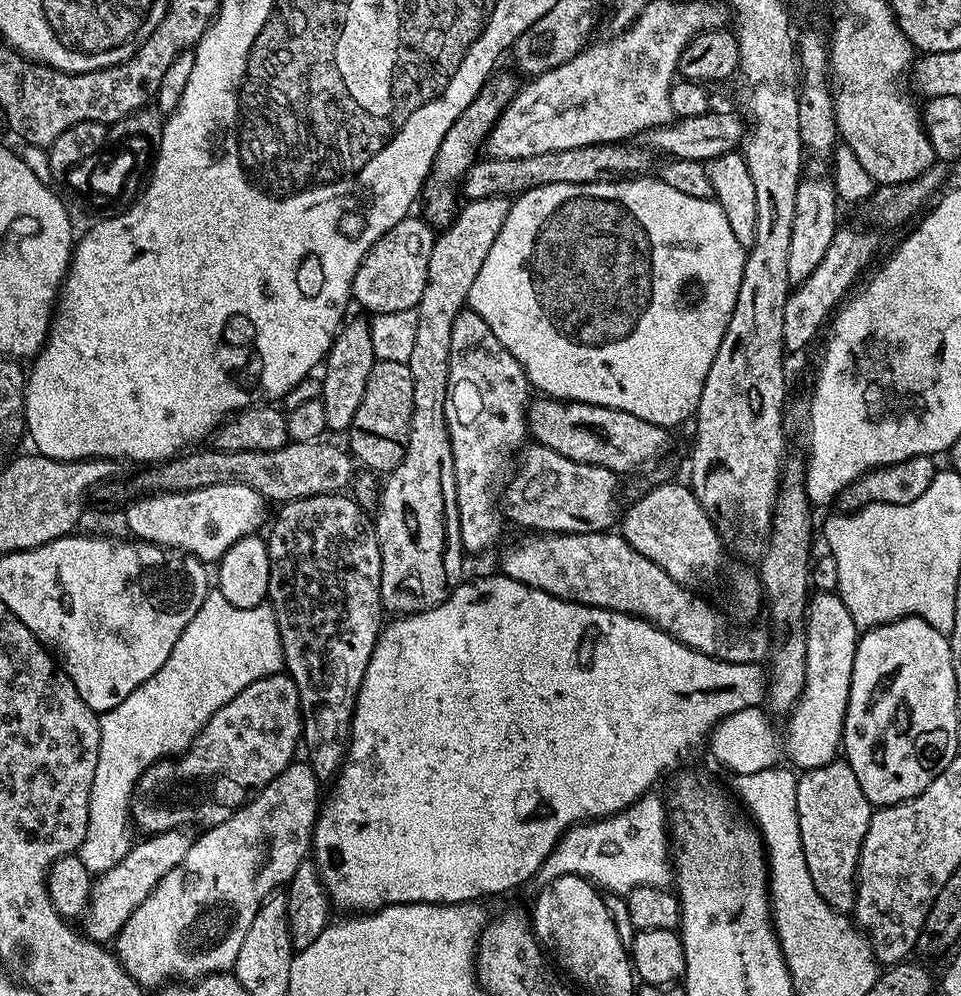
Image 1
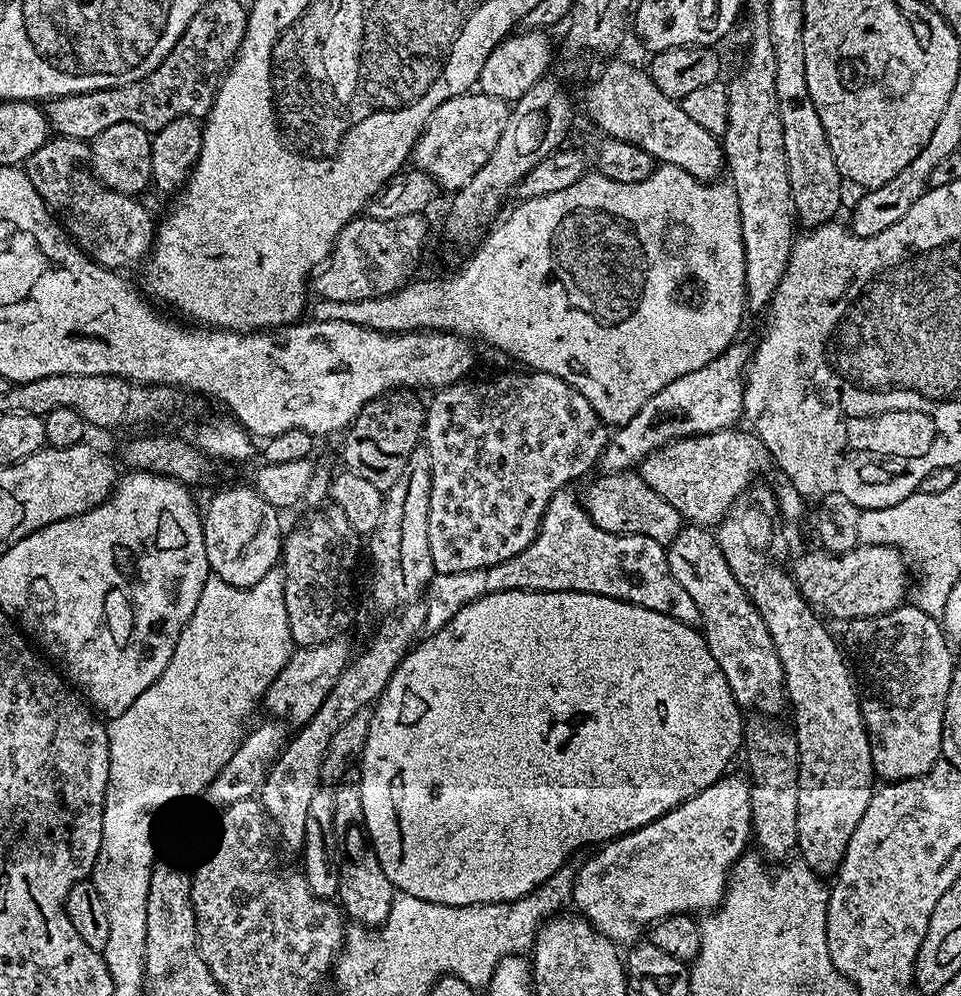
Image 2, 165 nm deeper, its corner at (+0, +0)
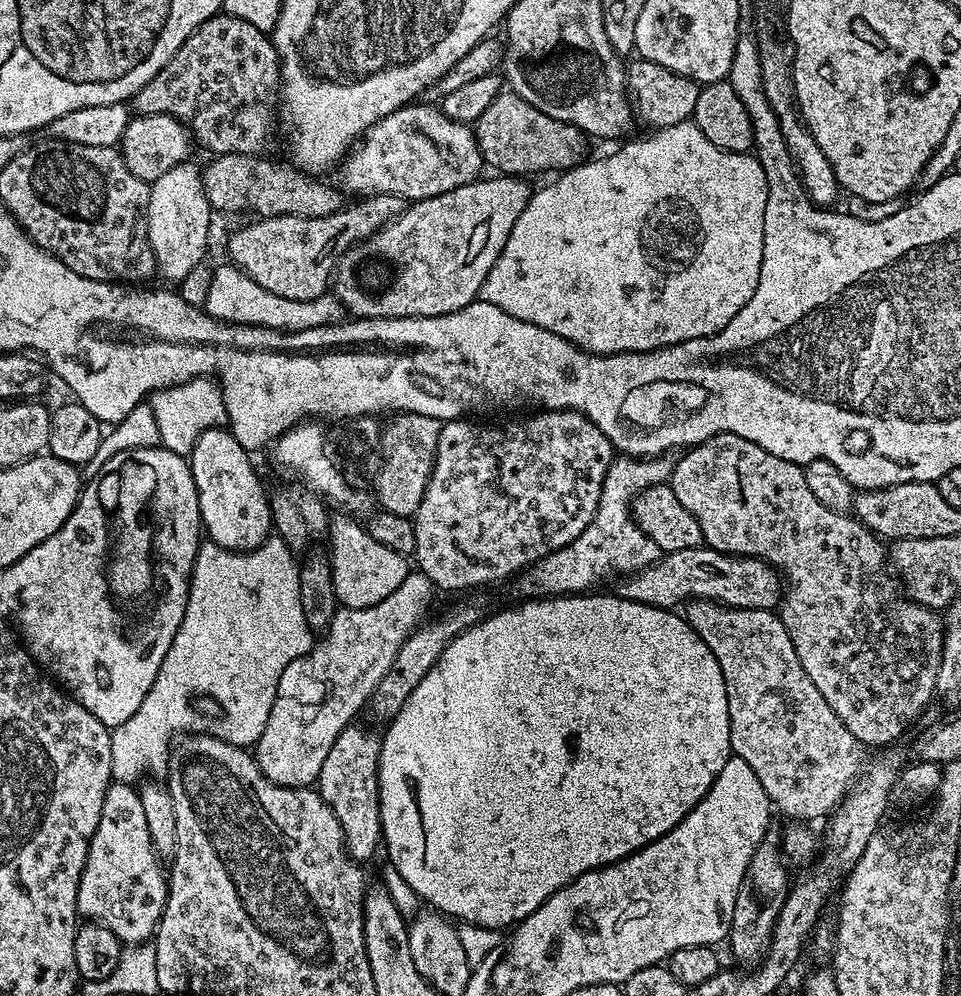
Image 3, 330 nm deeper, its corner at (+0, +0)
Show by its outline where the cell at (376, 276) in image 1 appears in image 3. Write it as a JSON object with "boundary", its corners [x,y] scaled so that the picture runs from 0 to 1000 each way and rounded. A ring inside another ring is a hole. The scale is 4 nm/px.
{"boundary":[[[410,195],[380,197],[348,215],[335,219],[277,217],[250,229],[237,241],[237,257],[245,268],[257,275],[273,291],[318,303],[342,292],[355,257],[375,242],[385,239],[420,213],[422,202]]]}

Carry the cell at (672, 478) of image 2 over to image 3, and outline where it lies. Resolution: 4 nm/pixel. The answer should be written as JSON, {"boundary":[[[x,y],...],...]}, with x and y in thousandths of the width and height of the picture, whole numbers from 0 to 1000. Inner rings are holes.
{"boundary":[[[752,434],[740,438],[735,444],[720,447],[704,461],[697,485],[706,504],[710,504],[710,508],[714,508],[718,516],[722,516],[726,528],[730,528],[730,540],[736,549],[754,554],[758,558],[786,558],[789,562],[796,562],[802,570],[811,574],[814,583],[814,601],[810,607],[812,623],[818,629],[818,637],[822,637],[822,645],[826,645],[826,657],[830,657],[835,673],[839,673],[843,685],[851,689],[851,697],[860,701],[864,713],[868,713],[868,717],[876,721],[876,729],[880,729],[880,733],[884,733],[884,737],[889,737],[889,741],[893,741],[893,745],[904,752],[930,746],[960,717],[961,710],[972,703],[976,669],[980,665],[982,652],[982,623],[977,613],[946,602],[939,593],[933,579],[926,573],[926,558],[922,553],[921,543],[896,526],[890,517],[869,514],[864,512],[864,508],[855,508],[855,504],[847,500],[843,488],[839,488],[839,476],[834,467],[815,462],[802,452],[793,452],[793,448],[776,440],[768,440],[768,436]]]}

